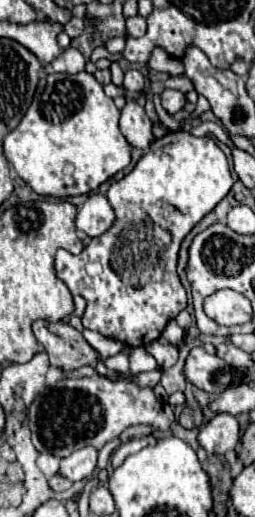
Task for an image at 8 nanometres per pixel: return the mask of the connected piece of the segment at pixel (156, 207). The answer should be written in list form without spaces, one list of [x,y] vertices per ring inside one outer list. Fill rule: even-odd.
[[[169,132],[167,136],[155,140],[135,168],[123,180],[113,182],[107,190],[107,200],[117,216],[115,224],[105,234],[91,240],[79,256],[69,254],[67,250],[59,250],[55,256],[57,276],[67,284],[71,294],[81,294],[87,300],[87,310],[81,318],[83,326],[107,338],[125,342],[127,346],[147,346],[157,340],[165,324],[187,306],[187,292],[177,274],[181,242],[229,194],[233,184],[225,154],[209,136],[195,138],[187,132]],[[157,228],[165,228],[165,232],[169,232],[169,244],[159,244],[159,240],[155,242],[153,234]]]

